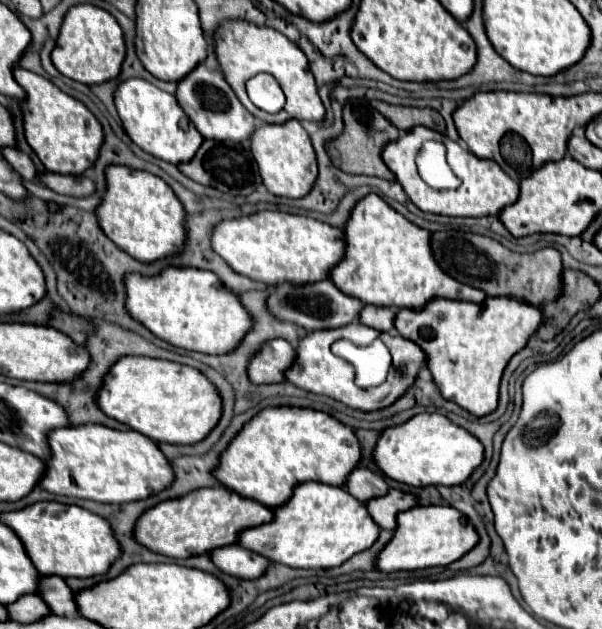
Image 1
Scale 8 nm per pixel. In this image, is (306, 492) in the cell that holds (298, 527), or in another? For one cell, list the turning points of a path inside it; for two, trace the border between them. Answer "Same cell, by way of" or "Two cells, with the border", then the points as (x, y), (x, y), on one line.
Same cell, by way of (304, 521), (298, 511)

